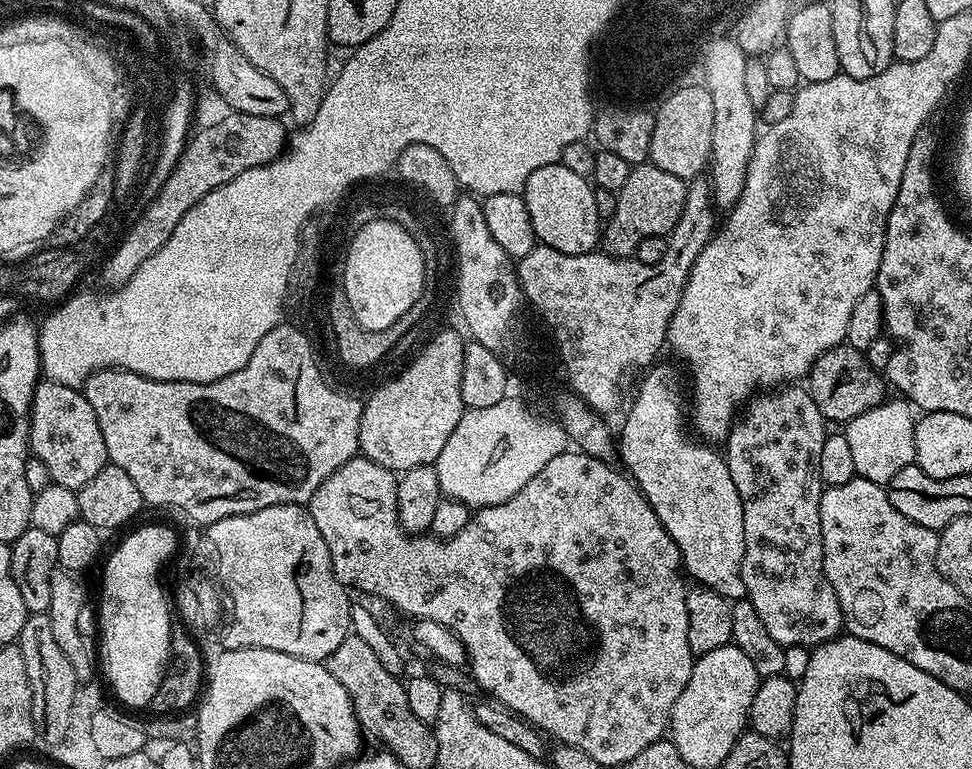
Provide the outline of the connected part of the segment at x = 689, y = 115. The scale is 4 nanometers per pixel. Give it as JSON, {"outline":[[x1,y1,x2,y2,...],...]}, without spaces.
{"outline":[[683,91,665,104,664,111,654,112,654,134,650,138,650,160,666,174,674,174,691,182,709,167,712,158,712,131,714,130,714,108,708,95,702,91]]}

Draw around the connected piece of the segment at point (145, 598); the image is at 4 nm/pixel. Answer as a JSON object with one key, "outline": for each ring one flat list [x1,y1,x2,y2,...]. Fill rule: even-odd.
{"outline":[[148,524,137,532,132,532,112,553,104,564,104,581,100,584,100,644,98,640,98,660,104,663,104,676,112,687,112,692,121,700,125,709,147,709,162,682,170,663,172,639,170,630,174,623,174,612,170,600,164,597,160,585,160,567,172,556,176,548,176,536,164,524]]}

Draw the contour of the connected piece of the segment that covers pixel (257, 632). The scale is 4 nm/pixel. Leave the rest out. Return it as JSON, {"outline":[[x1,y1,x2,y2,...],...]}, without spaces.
{"outline":[[298,504,266,506,250,514,222,518,207,525,206,530,215,541,220,560,224,562,225,580,236,597,240,624,228,636,234,648,278,650,282,654,324,662,342,646,352,626,353,601,348,600,349,589,334,574,330,550,326,542,322,542,322,534,318,534,318,526,314,526,314,518,307,507]]}

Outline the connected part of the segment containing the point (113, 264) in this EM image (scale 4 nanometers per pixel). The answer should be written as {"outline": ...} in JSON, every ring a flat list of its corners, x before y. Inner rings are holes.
{"outline":[[229,111,228,116,213,122,209,128,193,135,187,141,184,152,173,166,172,172,164,184,155,189,156,197,144,208,144,213,132,224,132,229,124,236,124,241,115,245,112,257,104,264,104,280,108,286,124,284,174,234,174,226,182,222,182,218,210,190,238,178,246,170,254,170,271,160,277,160,286,148,286,132,275,116,259,116,258,114,242,114]]}

